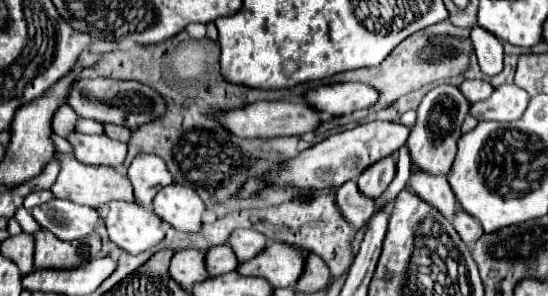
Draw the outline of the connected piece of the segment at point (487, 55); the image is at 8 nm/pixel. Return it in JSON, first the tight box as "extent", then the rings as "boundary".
{"extent":[471,27,504,75],"boundary":[[[483,27],[473,29],[471,39],[473,39],[473,47],[477,53],[481,71],[487,75],[497,75],[504,67],[504,49],[501,41],[489,31],[485,31]]]}

